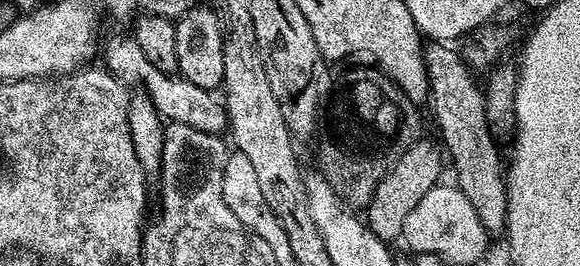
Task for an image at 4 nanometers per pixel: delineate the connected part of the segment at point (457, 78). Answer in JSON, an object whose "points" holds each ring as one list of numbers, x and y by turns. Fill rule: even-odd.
{"points":[[430,41,422,52,430,82,428,108,434,114,434,121,442,134,440,143,448,156,449,166,450,163,454,166,458,190,464,193,464,197,468,197,472,209,476,209,476,217,480,217,480,225,484,225,487,236,501,236,506,230,508,179,494,145,496,137,491,134,486,120,486,96,483,88,474,84,475,72,467,67,461,54,450,47,453,46,442,41]]}

